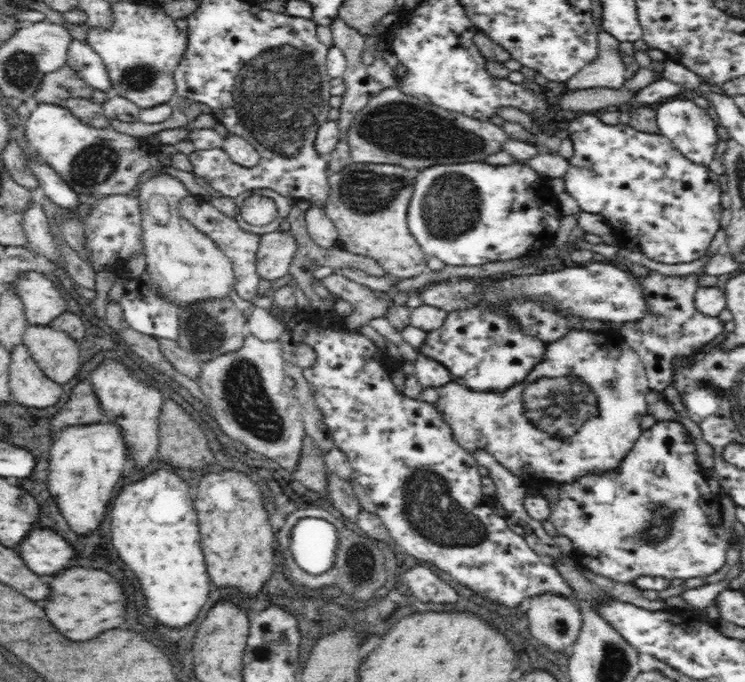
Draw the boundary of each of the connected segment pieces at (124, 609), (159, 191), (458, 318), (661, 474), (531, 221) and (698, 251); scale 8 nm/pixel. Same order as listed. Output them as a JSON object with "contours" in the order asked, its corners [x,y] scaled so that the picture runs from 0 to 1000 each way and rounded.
{"contours":[[[[94,833],[67,848],[70,874],[62,883],[62,900],[67,912],[102,941],[115,941],[137,930],[140,924],[158,921],[169,912],[172,900],[172,877],[166,871],[164,856],[145,839],[137,836],[115,836],[115,833]]],[[[217,254],[188,270],[181,284],[189,304],[193,397],[199,397],[204,421],[239,452],[274,438],[303,437],[315,413],[310,381],[277,342],[242,314],[242,293],[255,284],[252,277],[226,254]]],[[[609,455],[603,457],[591,481],[573,485],[572,501],[561,507],[560,515],[593,532],[601,544],[607,560],[638,573],[675,573],[699,562],[709,547],[728,528],[734,506],[721,496],[709,493],[678,457],[662,455]]],[[[875,617],[871,630],[864,630],[862,638],[850,651],[847,661],[834,674],[832,686],[823,689],[815,701],[807,701],[804,692],[791,694],[784,701],[776,701],[766,708],[746,710],[746,724],[733,727],[737,735],[738,757],[737,762],[745,771],[749,783],[761,786],[770,799],[770,812],[774,827],[781,833],[795,836],[797,842],[805,842],[811,848],[819,848],[824,853],[832,856],[848,856],[854,848],[859,845],[881,845],[897,849],[901,852],[903,848],[940,848],[948,846],[958,839],[966,836],[973,827],[974,809],[979,805],[979,798],[970,789],[969,774],[969,749],[966,749],[968,724],[956,723],[950,716],[950,707],[946,702],[945,688],[941,685],[934,673],[934,651],[928,642],[923,630],[914,622],[913,617]]],[[[651,236],[591,239],[561,251],[548,309],[548,334],[572,374],[585,375],[604,390],[644,390],[652,384],[690,381],[711,370],[742,361],[754,314],[741,283],[738,261],[719,254],[703,239],[660,243]]],[[[796,166],[772,172],[761,192],[770,226],[756,258],[758,279],[774,293],[781,309],[807,314],[815,323],[823,333],[828,361],[862,370],[870,378],[894,387],[929,384],[946,375],[958,343],[968,333],[969,276],[964,255],[923,235],[891,198],[859,194],[846,182],[816,183]]]]}

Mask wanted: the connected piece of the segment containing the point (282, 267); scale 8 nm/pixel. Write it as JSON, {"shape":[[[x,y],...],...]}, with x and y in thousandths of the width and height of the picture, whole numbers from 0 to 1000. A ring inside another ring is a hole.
{"shape":[[[381,339],[349,345],[344,370],[344,397],[349,408],[368,411],[388,399],[392,378],[397,375],[397,348]]]}

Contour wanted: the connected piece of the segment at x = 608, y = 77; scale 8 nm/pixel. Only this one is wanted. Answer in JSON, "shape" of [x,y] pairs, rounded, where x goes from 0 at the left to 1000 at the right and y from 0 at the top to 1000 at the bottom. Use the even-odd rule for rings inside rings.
{"shape":[[[805,43],[803,84],[779,107],[770,109],[756,123],[754,136],[765,138],[787,129],[835,130],[840,120],[840,98],[830,72],[831,59]]]}

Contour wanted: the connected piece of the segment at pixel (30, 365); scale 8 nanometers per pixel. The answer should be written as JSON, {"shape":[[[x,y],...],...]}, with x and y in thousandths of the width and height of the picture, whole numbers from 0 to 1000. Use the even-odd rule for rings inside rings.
{"shape":[[[32,503],[15,513],[12,537],[13,578],[32,595],[64,598],[72,595],[91,569],[64,554],[40,522]]]}

